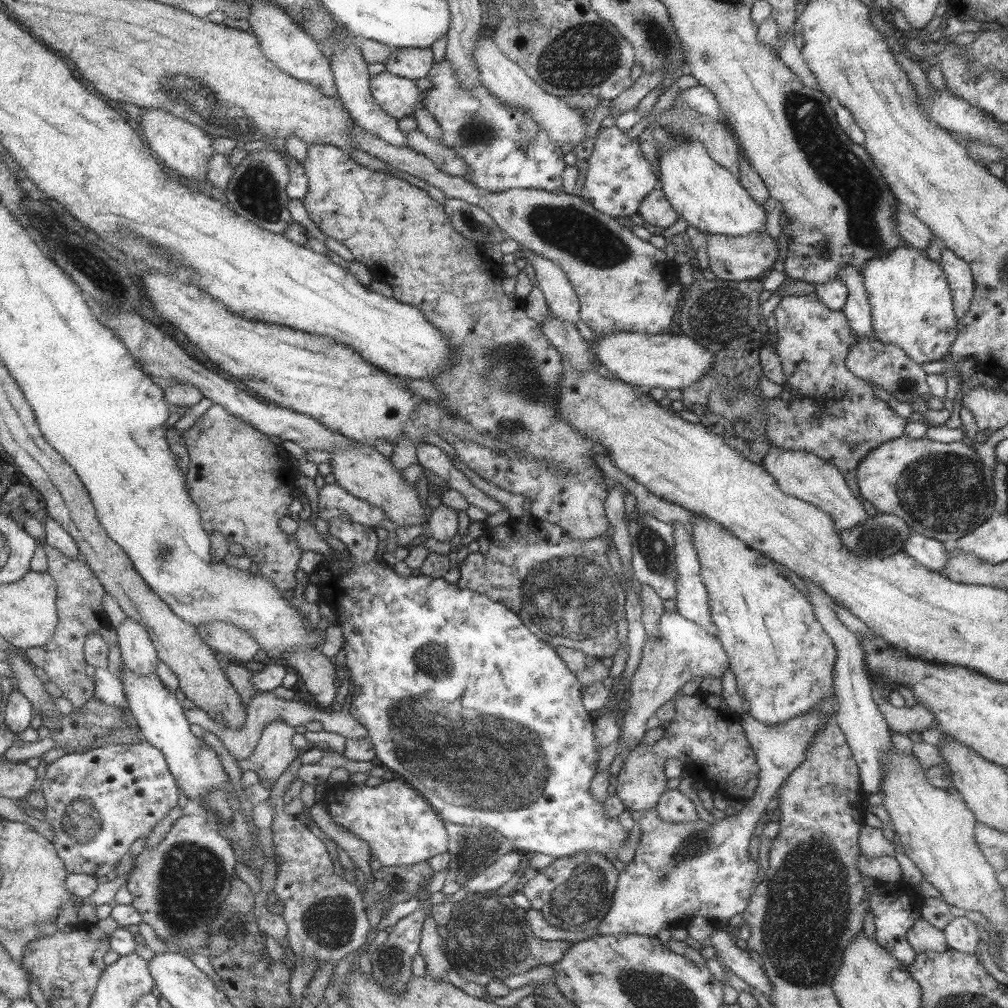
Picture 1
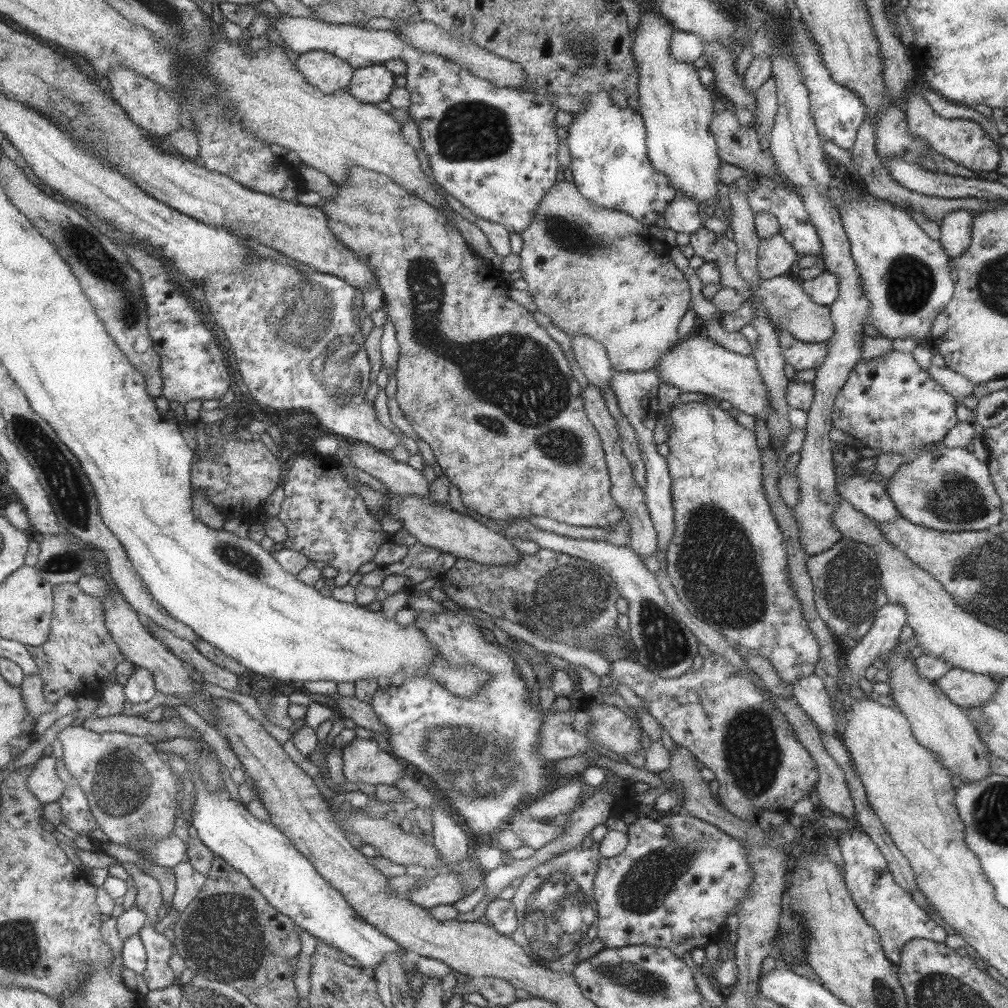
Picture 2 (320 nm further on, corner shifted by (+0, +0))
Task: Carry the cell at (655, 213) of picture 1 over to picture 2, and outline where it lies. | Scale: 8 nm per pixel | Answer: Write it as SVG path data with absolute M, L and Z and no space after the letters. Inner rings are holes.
M685 197L673 199L673 202L665 207L663 214L667 228L675 233L688 235L697 233L697 230L701 228L697 208L698 206L693 200Z

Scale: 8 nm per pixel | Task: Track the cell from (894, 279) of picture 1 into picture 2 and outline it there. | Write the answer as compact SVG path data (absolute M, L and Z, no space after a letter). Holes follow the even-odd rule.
M864 192L863 200L843 202L837 212L850 244L851 258L859 273L861 290L870 304L866 322L876 328L881 337L891 340L927 337L936 316L952 300L955 281L948 265L951 259L940 242L928 238L904 210Z

